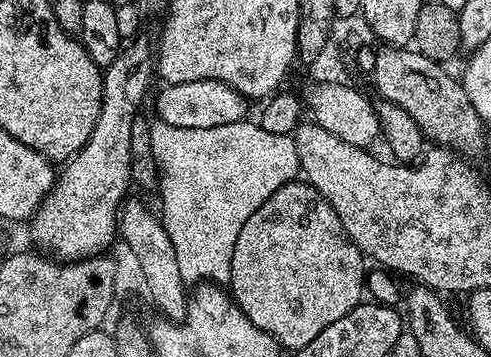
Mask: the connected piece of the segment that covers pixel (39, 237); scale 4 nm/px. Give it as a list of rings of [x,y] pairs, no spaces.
[[[135,37],[130,40],[120,50],[119,55],[109,64],[103,71],[103,104],[101,105],[101,113],[97,117],[97,125],[93,125],[93,133],[89,137],[87,144],[77,152],[75,156],[66,164],[67,167],[58,172],[57,178],[54,183],[54,187],[43,199],[43,203],[36,209],[34,218],[30,220],[29,226],[31,226],[31,239],[36,243],[34,246],[38,248],[40,252],[50,253],[54,258],[60,261],[74,261],[77,259],[89,259],[100,253],[106,252],[107,246],[110,245],[114,239],[117,239],[117,232],[119,229],[119,213],[123,205],[124,199],[128,198],[129,191],[127,186],[131,183],[131,138],[135,135],[135,114],[139,111],[139,106],[143,103],[143,98],[147,95],[147,90],[151,87],[151,75],[153,79],[153,47],[146,43],[145,40]]]

